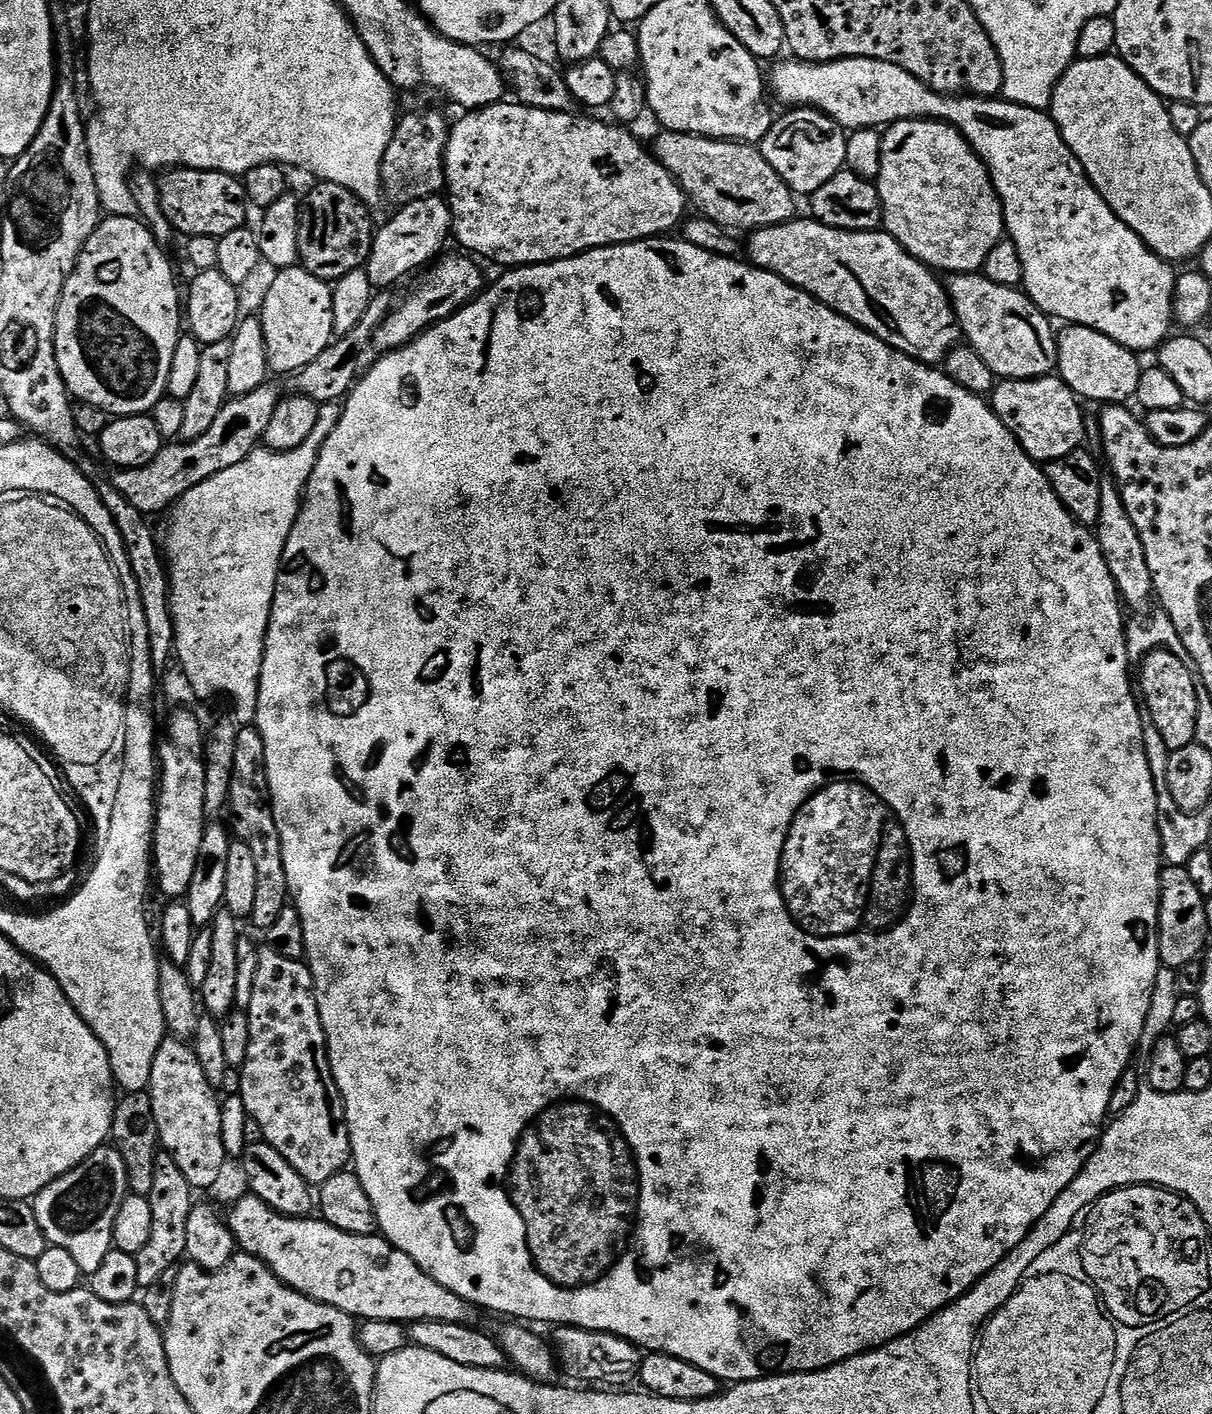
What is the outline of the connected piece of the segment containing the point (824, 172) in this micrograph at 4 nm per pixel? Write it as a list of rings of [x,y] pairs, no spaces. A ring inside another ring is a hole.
[[[807,106],[788,110],[784,117],[773,119],[772,128],[764,135],[758,147],[760,153],[774,166],[774,170],[792,189],[793,193],[811,194],[818,190],[818,186],[826,186],[834,174],[838,174],[845,167],[846,142],[845,129],[835,120],[831,120],[822,111]]]

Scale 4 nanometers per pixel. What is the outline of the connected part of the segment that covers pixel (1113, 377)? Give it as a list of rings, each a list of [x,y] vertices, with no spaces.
[[[1081,324],[1061,327],[1056,337],[1058,375],[1081,401],[1097,400],[1100,406],[1124,406],[1135,397],[1142,371],[1141,357],[1126,346]]]

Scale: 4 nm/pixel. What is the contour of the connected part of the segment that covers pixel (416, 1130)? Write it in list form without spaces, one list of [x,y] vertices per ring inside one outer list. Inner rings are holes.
[[[653,238],[653,239],[651,239],[651,240],[635,240],[635,241],[634,241],[634,242],[630,242],[630,243],[629,243],[629,244],[615,244],[615,245],[614,245],[614,246],[606,246],[606,247],[605,247],[605,248],[595,248],[595,249],[594,249],[594,250],[590,250],[590,251],[589,251],[589,252],[583,252],[583,253],[582,253],[582,254],[578,254],[578,255],[577,255],[577,256],[571,256],[571,257],[570,257],[570,258],[566,258],[566,259],[565,259],[565,260],[555,260],[555,261],[554,261],[554,262],[550,262],[550,263],[549,263],[549,264],[526,264],[526,265],[524,265],[524,267],[522,267],[522,268],[514,268],[514,269],[511,269],[511,270],[508,270],[508,271],[505,271],[505,272],[504,272],[504,273],[503,273],[503,274],[504,274],[504,275],[505,275],[505,276],[500,276],[500,277],[498,277],[498,278],[497,278],[497,280],[496,280],[496,281],[494,281],[494,282],[493,282],[493,284],[492,284],[492,281],[491,281],[491,283],[489,283],[489,284],[488,284],[488,285],[487,285],[487,287],[485,287],[485,289],[484,289],[484,291],[483,291],[483,292],[481,292],[481,293],[480,293],[480,295],[479,295],[479,296],[477,296],[477,297],[476,297],[476,299],[475,299],[475,300],[472,300],[472,301],[471,301],[471,302],[470,302],[470,303],[468,303],[468,305],[467,305],[467,306],[466,306],[466,307],[464,307],[464,308],[460,308],[460,309],[458,309],[458,310],[457,310],[457,311],[456,311],[456,312],[455,312],[455,314],[454,314],[454,315],[453,315],[453,316],[451,316],[451,317],[450,317],[450,318],[446,318],[446,319],[445,319],[445,320],[443,320],[443,321],[442,321],[442,322],[438,322],[438,323],[437,323],[437,324],[434,324],[434,325],[432,325],[432,327],[430,327],[430,328],[426,328],[426,329],[424,329],[424,333],[423,333],[423,334],[421,334],[421,335],[420,335],[420,336],[418,336],[418,337],[416,337],[416,339],[414,339],[414,340],[411,340],[411,342],[409,342],[409,343],[408,343],[408,344],[405,344],[405,345],[404,345],[404,347],[402,347],[402,348],[396,348],[396,349],[394,349],[394,350],[393,350],[393,352],[385,352],[385,353],[383,353],[383,355],[381,355],[381,356],[380,356],[380,357],[379,357],[379,359],[380,359],[380,361],[378,361],[378,362],[377,362],[377,364],[376,364],[376,365],[374,365],[374,366],[373,366],[373,368],[372,368],[372,369],[370,369],[370,370],[369,370],[369,372],[368,372],[368,369],[367,369],[367,371],[365,371],[365,372],[364,372],[364,373],[363,373],[363,375],[361,375],[361,376],[360,376],[360,377],[359,377],[359,379],[357,379],[357,381],[356,381],[356,383],[355,383],[355,385],[354,385],[354,387],[353,387],[353,389],[352,389],[352,391],[351,391],[351,392],[349,392],[349,393],[348,393],[348,395],[347,395],[347,397],[346,397],[346,399],[345,399],[345,400],[344,400],[344,401],[343,401],[343,404],[342,404],[342,411],[341,411],[341,414],[340,414],[340,421],[339,421],[339,422],[338,422],[338,426],[334,426],[334,430],[333,430],[333,431],[332,431],[332,433],[331,433],[331,434],[330,434],[330,438],[326,438],[326,442],[325,442],[325,443],[324,443],[324,445],[323,445],[323,446],[322,446],[322,450],[321,450],[321,451],[320,451],[320,453],[319,453],[319,454],[318,454],[318,462],[317,462],[317,463],[316,463],[316,465],[315,465],[315,466],[314,466],[314,474],[310,474],[310,478],[309,478],[309,479],[308,479],[308,487],[307,487],[307,488],[305,488],[305,490],[304,490],[304,498],[303,498],[303,501],[302,501],[302,503],[301,503],[301,506],[300,506],[300,513],[299,513],[299,514],[298,514],[298,518],[297,518],[297,519],[296,519],[296,521],[295,521],[295,522],[294,522],[294,530],[290,530],[290,538],[289,538],[289,539],[288,539],[288,541],[287,541],[287,542],[286,542],[286,550],[285,550],[285,551],[284,551],[284,553],[283,553],[283,554],[282,554],[282,562],[281,562],[281,563],[280,563],[280,573],[279,573],[279,574],[278,574],[278,582],[277,582],[277,583],[276,583],[276,589],[275,589],[275,590],[274,590],[274,606],[273,606],[273,607],[272,607],[272,613],[271,613],[271,614],[270,614],[270,626],[269,626],[269,627],[268,627],[268,637],[267,637],[267,638],[266,638],[266,646],[265,646],[265,647],[264,647],[264,657],[263,657],[263,658],[262,658],[262,674],[261,674],[261,675],[260,675],[260,689],[259,689],[259,690],[258,690],[258,710],[257,710],[257,711],[256,711],[256,723],[255,723],[255,725],[254,725],[254,727],[255,727],[255,728],[257,728],[257,729],[258,729],[258,730],[259,730],[259,732],[260,732],[260,733],[261,733],[261,734],[262,734],[262,738],[263,738],[263,739],[264,739],[264,741],[265,741],[265,742],[266,742],[266,774],[267,774],[267,775],[268,775],[268,785],[269,785],[269,786],[270,786],[270,794],[271,794],[271,795],[272,795],[272,809],[273,809],[273,810],[274,810],[274,822],[275,822],[275,823],[276,823],[276,825],[277,825],[277,826],[278,826],[278,834],[279,834],[279,835],[280,835],[280,837],[281,837],[281,838],[282,838],[282,862],[286,862],[286,878],[287,878],[287,879],[288,879],[288,894],[289,894],[289,897],[290,897],[290,900],[291,900],[291,903],[292,903],[292,904],[293,904],[293,905],[294,905],[294,907],[296,907],[296,909],[297,909],[297,910],[298,910],[298,914],[299,914],[299,915],[300,915],[300,917],[301,917],[301,918],[302,918],[302,934],[306,934],[306,950],[305,950],[305,951],[304,951],[304,954],[305,954],[305,957],[306,957],[306,963],[307,963],[307,966],[308,966],[308,968],[309,968],[309,970],[310,970],[310,971],[311,971],[311,972],[312,972],[312,986],[313,986],[313,989],[314,989],[314,991],[315,991],[315,994],[316,994],[316,1005],[317,1005],[317,1006],[318,1006],[318,1014],[319,1014],[319,1015],[320,1015],[320,1017],[321,1017],[321,1018],[322,1018],[322,1026],[323,1026],[323,1027],[324,1027],[324,1033],[325,1033],[325,1034],[326,1034],[326,1038],[327,1038],[327,1039],[328,1039],[328,1061],[329,1061],[329,1062],[330,1062],[330,1066],[331,1066],[331,1067],[332,1067],[332,1073],[333,1073],[333,1074],[334,1074],[334,1078],[335,1078],[335,1079],[336,1079],[336,1085],[337,1085],[337,1086],[338,1086],[338,1090],[339,1090],[339,1091],[340,1091],[340,1096],[341,1096],[341,1097],[342,1097],[342,1099],[344,1099],[344,1113],[345,1113],[345,1114],[346,1114],[346,1122],[347,1122],[347,1123],[348,1123],[348,1133],[349,1133],[349,1134],[350,1134],[350,1142],[351,1142],[351,1143],[352,1143],[352,1158],[351,1158],[351,1163],[352,1163],[352,1164],[353,1164],[353,1165],[354,1165],[354,1171],[355,1171],[355,1173],[356,1173],[356,1176],[357,1176],[357,1178],[359,1178],[359,1179],[360,1179],[360,1181],[361,1181],[361,1182],[362,1182],[362,1190],[366,1190],[366,1198],[370,1198],[370,1202],[371,1202],[371,1203],[372,1203],[372,1205],[373,1205],[373,1206],[374,1206],[374,1214],[375,1214],[375,1215],[376,1215],[376,1219],[375,1219],[375,1221],[374,1221],[374,1224],[375,1224],[375,1227],[376,1227],[376,1226],[378,1226],[378,1227],[380,1227],[380,1228],[381,1228],[381,1229],[380,1229],[380,1228],[377,1228],[377,1229],[379,1229],[379,1231],[380,1231],[380,1232],[381,1232],[381,1233],[382,1233],[382,1235],[383,1235],[383,1237],[384,1237],[384,1239],[386,1239],[386,1240],[389,1240],[389,1242],[391,1242],[391,1243],[392,1243],[392,1245],[393,1245],[393,1246],[395,1246],[395,1247],[396,1247],[396,1248],[397,1248],[397,1249],[398,1249],[398,1250],[402,1250],[402,1251],[403,1251],[403,1252],[405,1252],[405,1253],[406,1253],[406,1254],[407,1254],[407,1255],[408,1255],[408,1256],[409,1256],[409,1257],[410,1257],[410,1259],[412,1259],[412,1260],[413,1260],[413,1261],[414,1261],[414,1262],[415,1262],[415,1263],[416,1263],[416,1265],[418,1265],[418,1266],[419,1266],[419,1268],[420,1268],[420,1269],[421,1269],[421,1270],[423,1270],[423,1271],[424,1271],[424,1272],[425,1272],[425,1273],[426,1273],[426,1274],[430,1274],[430,1278],[434,1278],[434,1279],[435,1279],[435,1280],[436,1280],[436,1281],[438,1281],[438,1283],[440,1283],[440,1284],[441,1284],[441,1285],[442,1285],[442,1286],[446,1286],[446,1287],[447,1287],[447,1288],[448,1288],[448,1289],[450,1289],[450,1291],[452,1291],[452,1292],[453,1292],[453,1293],[454,1293],[454,1294],[458,1294],[458,1295],[459,1295],[459,1296],[461,1296],[461,1297],[462,1297],[462,1298],[466,1298],[466,1299],[467,1299],[467,1300],[469,1300],[469,1302],[471,1302],[471,1303],[472,1303],[472,1304],[475,1304],[475,1305],[476,1305],[476,1307],[477,1307],[477,1309],[480,1309],[480,1310],[484,1310],[484,1308],[489,1308],[489,1310],[490,1310],[490,1311],[492,1311],[492,1312],[501,1312],[501,1314],[502,1314],[502,1315],[504,1315],[504,1316],[508,1316],[508,1317],[504,1317],[504,1318],[515,1318],[515,1319],[516,1319],[516,1320],[517,1320],[517,1321],[520,1321],[520,1322],[531,1322],[531,1323],[532,1323],[532,1324],[533,1324],[533,1325],[536,1325],[536,1324],[552,1324],[552,1325],[551,1325],[551,1326],[561,1326],[561,1325],[568,1325],[568,1326],[570,1326],[570,1327],[578,1327],[578,1328],[584,1328],[584,1329],[586,1329],[586,1330],[587,1330],[587,1331],[594,1331],[594,1332],[609,1332],[609,1334],[611,1334],[611,1335],[616,1335],[616,1336],[621,1336],[621,1337],[622,1337],[622,1339],[626,1339],[626,1340],[629,1340],[629,1342],[630,1342],[630,1343],[632,1343],[632,1344],[634,1344],[634,1345],[636,1345],[636,1346],[637,1346],[637,1348],[639,1348],[639,1349],[641,1349],[641,1350],[643,1350],[643,1351],[644,1351],[644,1352],[645,1352],[645,1353],[649,1353],[649,1352],[661,1352],[661,1353],[662,1353],[662,1354],[666,1354],[666,1355],[667,1355],[667,1356],[673,1356],[673,1357],[674,1357],[674,1358],[682,1358],[682,1362],[690,1362],[690,1363],[691,1363],[691,1364],[693,1364],[693,1365],[694,1365],[694,1366],[698,1366],[698,1367],[699,1367],[699,1368],[701,1368],[701,1369],[702,1369],[702,1370],[706,1370],[706,1374],[714,1374],[714,1375],[715,1375],[715,1376],[716,1376],[716,1377],[718,1377],[718,1379],[720,1379],[720,1380],[721,1380],[721,1381],[722,1381],[722,1382],[731,1382],[731,1383],[732,1383],[732,1384],[740,1384],[740,1383],[741,1383],[741,1382],[743,1382],[743,1380],[761,1380],[761,1378],[763,1378],[763,1377],[764,1377],[764,1376],[775,1376],[775,1375],[777,1375],[777,1373],[780,1373],[780,1374],[783,1374],[783,1373],[786,1373],[786,1372],[817,1372],[817,1371],[818,1371],[818,1370],[822,1370],[822,1369],[823,1369],[823,1368],[829,1368],[829,1367],[830,1367],[830,1366],[834,1366],[834,1365],[835,1365],[835,1364],[837,1364],[837,1363],[838,1363],[838,1362],[842,1362],[842,1361],[843,1361],[843,1360],[849,1360],[849,1358],[851,1358],[851,1357],[852,1357],[852,1356],[860,1356],[860,1355],[861,1355],[861,1354],[863,1354],[863,1353],[864,1353],[864,1352],[872,1352],[872,1351],[873,1351],[873,1350],[875,1350],[875,1349],[876,1349],[876,1348],[881,1348],[881,1347],[882,1347],[882,1346],[883,1346],[883,1345],[884,1345],[884,1344],[888,1344],[888,1343],[889,1343],[889,1342],[890,1342],[890,1341],[892,1341],[892,1340],[896,1340],[896,1339],[897,1339],[897,1338],[898,1338],[898,1337],[900,1337],[900,1336],[905,1336],[905,1334],[906,1334],[906,1333],[908,1333],[908,1332],[913,1332],[913,1331],[914,1331],[914,1329],[915,1329],[915,1328],[917,1328],[917,1327],[918,1327],[918,1326],[922,1326],[922,1325],[923,1325],[923,1324],[925,1324],[925,1322],[926,1322],[926,1321],[928,1321],[928,1320],[929,1320],[929,1319],[930,1319],[930,1317],[932,1317],[932,1315],[933,1315],[933,1314],[935,1314],[935,1312],[940,1312],[940,1311],[941,1311],[941,1310],[942,1310],[942,1309],[944,1309],[944,1308],[945,1308],[945,1307],[946,1307],[946,1306],[950,1306],[950,1305],[951,1305],[951,1304],[953,1304],[953,1303],[954,1303],[954,1301],[956,1301],[956,1299],[958,1299],[958,1297],[960,1297],[960,1296],[964,1296],[964,1295],[965,1295],[965,1294],[966,1294],[966,1293],[967,1293],[967,1292],[968,1292],[968,1291],[969,1291],[969,1290],[971,1290],[971,1289],[972,1289],[972,1288],[973,1288],[973,1287],[974,1287],[974,1286],[975,1286],[975,1285],[976,1285],[976,1283],[978,1283],[978,1282],[979,1282],[979,1281],[980,1281],[980,1280],[981,1280],[981,1278],[983,1278],[983,1277],[984,1277],[984,1276],[985,1276],[985,1275],[986,1275],[986,1273],[988,1273],[988,1272],[989,1272],[989,1271],[990,1271],[990,1270],[994,1270],[994,1266],[998,1266],[998,1262],[1002,1262],[1002,1258],[1006,1258],[1006,1254],[1010,1254],[1010,1250],[1014,1250],[1014,1246],[1018,1246],[1018,1245],[1019,1245],[1019,1244],[1021,1244],[1021,1243],[1022,1243],[1022,1242],[1023,1242],[1023,1241],[1024,1241],[1024,1239],[1026,1239],[1026,1237],[1028,1237],[1028,1235],[1029,1235],[1029,1234],[1030,1234],[1030,1230],[1031,1230],[1031,1229],[1032,1229],[1032,1227],[1033,1227],[1033,1226],[1034,1226],[1034,1225],[1035,1225],[1035,1224],[1036,1224],[1036,1223],[1038,1223],[1038,1221],[1040,1221],[1040,1220],[1041,1220],[1041,1219],[1042,1219],[1042,1218],[1043,1218],[1043,1216],[1044,1216],[1044,1215],[1046,1215],[1046,1213],[1048,1213],[1048,1211],[1049,1211],[1049,1210],[1050,1210],[1050,1206],[1051,1206],[1051,1205],[1052,1205],[1052,1204],[1053,1204],[1053,1203],[1054,1203],[1054,1201],[1056,1201],[1056,1199],[1057,1199],[1057,1198],[1058,1198],[1058,1194],[1062,1194],[1062,1190],[1066,1190],[1066,1186],[1070,1186],[1070,1182],[1074,1182],[1074,1178],[1078,1178],[1078,1174],[1079,1174],[1079,1173],[1080,1173],[1080,1172],[1081,1172],[1081,1171],[1082,1171],[1082,1170],[1083,1170],[1083,1168],[1084,1168],[1084,1167],[1085,1167],[1085,1166],[1086,1166],[1086,1162],[1087,1162],[1087,1161],[1088,1161],[1088,1159],[1089,1159],[1089,1158],[1091,1158],[1091,1156],[1092,1156],[1092,1155],[1093,1155],[1093,1154],[1094,1154],[1094,1150],[1095,1150],[1095,1149],[1096,1149],[1096,1146],[1097,1146],[1097,1144],[1099,1144],[1099,1143],[1100,1143],[1100,1138],[1101,1138],[1101,1136],[1103,1136],[1103,1134],[1104,1134],[1104,1129],[1105,1129],[1105,1127],[1106,1127],[1106,1121],[1107,1121],[1107,1120],[1108,1120],[1108,1119],[1109,1119],[1109,1116],[1110,1116],[1110,1113],[1109,1113],[1109,1110],[1108,1110],[1108,1107],[1109,1107],[1109,1106],[1110,1106],[1110,1094],[1114,1094],[1114,1086],[1118,1086],[1118,1078],[1122,1078],[1122,1074],[1123,1074],[1123,1073],[1124,1073],[1124,1072],[1126,1072],[1126,1071],[1129,1071],[1129,1068],[1130,1068],[1130,1065],[1131,1065],[1131,1064],[1128,1064],[1128,1063],[1130,1063],[1130,1062],[1131,1062],[1131,1060],[1132,1060],[1132,1055],[1134,1055],[1134,1054],[1135,1054],[1135,1055],[1137,1055],[1137,1052],[1138,1052],[1138,1049],[1139,1049],[1139,1047],[1140,1047],[1140,1039],[1141,1039],[1141,1038],[1142,1038],[1142,1026],[1146,1026],[1146,1013],[1148,1013],[1148,1012],[1149,1012],[1149,1011],[1150,1011],[1150,994],[1154,994],[1154,978],[1158,978],[1158,974],[1159,974],[1159,973],[1160,973],[1160,970],[1161,970],[1161,967],[1162,967],[1162,965],[1161,965],[1161,963],[1160,963],[1160,951],[1159,951],[1159,950],[1158,950],[1158,934],[1159,934],[1159,933],[1160,933],[1160,931],[1159,931],[1159,930],[1158,930],[1158,914],[1159,914],[1159,913],[1160,913],[1160,874],[1161,874],[1161,871],[1162,871],[1162,845],[1161,845],[1161,842],[1160,842],[1160,827],[1159,827],[1159,826],[1158,826],[1158,796],[1157,796],[1157,795],[1156,795],[1156,786],[1157,786],[1157,783],[1158,783],[1158,780],[1157,780],[1157,777],[1156,777],[1156,778],[1154,778],[1154,777],[1152,777],[1152,764],[1151,764],[1151,762],[1150,762],[1150,761],[1148,761],[1148,752],[1147,752],[1147,750],[1146,750],[1146,749],[1144,749],[1144,724],[1145,724],[1145,728],[1146,728],[1146,720],[1145,720],[1145,717],[1144,717],[1144,716],[1143,716],[1143,715],[1142,715],[1142,708],[1141,708],[1141,705],[1140,705],[1140,704],[1139,704],[1139,703],[1138,703],[1138,696],[1137,696],[1137,693],[1136,693],[1136,692],[1135,692],[1135,691],[1134,691],[1134,693],[1132,693],[1132,686],[1133,686],[1133,690],[1134,690],[1134,680],[1133,680],[1133,677],[1132,677],[1132,680],[1131,680],[1131,678],[1130,678],[1130,677],[1128,677],[1128,671],[1130,671],[1130,665],[1129,665],[1129,662],[1128,662],[1128,638],[1127,638],[1127,635],[1126,635],[1126,619],[1125,619],[1125,620],[1124,620],[1124,616],[1125,616],[1125,617],[1126,617],[1126,612],[1125,612],[1125,609],[1124,609],[1124,608],[1123,608],[1123,607],[1122,607],[1122,601],[1121,601],[1121,598],[1120,598],[1120,592],[1119,592],[1119,591],[1118,591],[1118,590],[1117,590],[1117,588],[1116,588],[1116,583],[1115,583],[1115,582],[1114,582],[1114,578],[1113,578],[1113,577],[1112,577],[1112,575],[1111,575],[1111,574],[1110,574],[1110,570],[1109,570],[1109,569],[1108,569],[1108,567],[1107,567],[1107,566],[1106,566],[1106,558],[1105,558],[1105,557],[1104,557],[1104,555],[1103,555],[1103,554],[1102,554],[1102,550],[1101,550],[1101,549],[1100,549],[1100,547],[1099,547],[1099,546],[1098,546],[1098,542],[1097,542],[1097,541],[1096,541],[1096,533],[1095,533],[1095,531],[1093,531],[1093,529],[1092,529],[1092,528],[1091,528],[1091,527],[1088,527],[1088,526],[1085,526],[1085,525],[1083,525],[1083,524],[1079,524],[1079,522],[1077,522],[1077,521],[1076,521],[1076,520],[1075,520],[1075,519],[1074,519],[1074,517],[1072,517],[1072,516],[1071,516],[1071,514],[1069,514],[1069,513],[1068,513],[1068,511],[1066,511],[1066,510],[1065,510],[1065,508],[1064,508],[1064,507],[1063,507],[1063,506],[1062,506],[1062,502],[1061,502],[1061,501],[1060,501],[1060,499],[1059,499],[1059,498],[1058,498],[1058,494],[1054,494],[1054,490],[1053,490],[1053,489],[1052,489],[1052,487],[1051,487],[1051,486],[1050,486],[1050,482],[1049,482],[1049,481],[1048,481],[1048,476],[1047,476],[1047,475],[1046,475],[1046,473],[1044,473],[1044,469],[1043,469],[1043,467],[1041,467],[1041,465],[1040,465],[1040,464],[1039,464],[1039,463],[1037,463],[1037,461],[1035,461],[1035,460],[1031,460],[1031,459],[1030,459],[1030,458],[1029,458],[1029,457],[1028,457],[1028,455],[1027,455],[1027,454],[1026,454],[1026,450],[1022,450],[1022,446],[1021,446],[1021,445],[1020,445],[1020,443],[1019,443],[1019,442],[1018,442],[1018,441],[1017,441],[1017,440],[1016,440],[1016,439],[1015,439],[1015,438],[1014,438],[1014,434],[1010,434],[1010,430],[1006,430],[1006,426],[1005,426],[1005,425],[1004,425],[1004,423],[1003,423],[1003,422],[1001,422],[1001,421],[1000,421],[1000,419],[999,419],[999,418],[998,418],[998,414],[997,414],[997,413],[996,413],[996,411],[995,411],[995,410],[994,410],[994,409],[993,409],[993,408],[992,408],[992,405],[991,405],[991,403],[989,403],[989,401],[988,401],[988,400],[987,400],[987,399],[985,399],[985,397],[982,397],[982,396],[975,396],[975,395],[974,395],[974,394],[973,394],[973,392],[971,392],[971,391],[970,391],[970,390],[966,390],[966,389],[965,389],[965,388],[963,388],[963,387],[962,387],[962,386],[958,386],[958,382],[954,382],[954,381],[953,381],[953,380],[952,380],[952,379],[950,379],[950,378],[949,378],[949,376],[947,376],[947,374],[945,374],[945,373],[944,373],[944,371],[942,371],[942,370],[941,370],[941,369],[940,369],[940,368],[939,368],[939,367],[936,367],[936,366],[933,366],[933,365],[931,365],[931,364],[924,364],[924,363],[922,363],[922,361],[921,361],[921,360],[915,360],[915,359],[914,359],[914,358],[910,358],[910,357],[909,357],[909,356],[907,356],[907,355],[906,355],[906,354],[902,354],[902,353],[901,353],[901,352],[900,352],[900,351],[899,351],[899,350],[897,350],[897,348],[891,348],[891,347],[890,347],[890,345],[889,345],[889,344],[887,344],[887,343],[886,343],[886,342],[882,342],[882,341],[881,341],[881,340],[879,340],[879,338],[877,338],[877,337],[876,337],[876,336],[875,336],[875,335],[874,335],[874,334],[870,334],[870,333],[869,333],[869,332],[868,332],[868,331],[866,331],[866,330],[865,330],[865,328],[859,328],[859,326],[857,326],[857,325],[856,325],[856,324],[855,324],[855,322],[853,322],[853,320],[848,320],[848,319],[846,319],[846,318],[845,318],[845,316],[843,316],[843,315],[842,315],[842,314],[838,314],[838,313],[837,313],[837,312],[836,312],[836,311],[834,311],[834,310],[833,310],[833,309],[832,309],[832,308],[829,308],[829,307],[828,307],[828,305],[826,305],[826,304],[821,304],[821,303],[820,303],[820,301],[819,301],[819,300],[815,300],[815,299],[814,299],[814,297],[813,297],[813,296],[811,296],[811,295],[810,295],[810,293],[808,293],[808,292],[804,292],[804,291],[802,291],[802,289],[801,289],[801,288],[795,288],[795,286],[794,286],[794,285],[793,285],[793,284],[791,284],[791,283],[790,283],[790,282],[786,282],[786,281],[785,281],[785,280],[784,280],[784,279],[783,279],[783,278],[782,278],[782,277],[780,277],[780,276],[779,276],[779,275],[778,275],[778,274],[774,274],[774,273],[773,273],[773,272],[767,272],[767,271],[766,271],[766,270],[762,270],[762,269],[761,269],[761,268],[755,268],[755,267],[754,267],[754,266],[753,266],[753,265],[752,265],[752,264],[751,264],[751,262],[745,262],[745,261],[744,261],[744,260],[743,260],[743,259],[740,259],[740,258],[733,258],[733,257],[731,257],[731,256],[715,256],[715,255],[714,255],[714,254],[710,254],[710,253],[709,253],[709,252],[707,252],[707,251],[706,251],[706,250],[698,250],[698,246],[690,246],[690,242],[686,242],[686,241],[685,241],[685,240],[683,240],[683,238],[676,238],[676,240],[668,240],[668,239],[672,239],[672,238]]]

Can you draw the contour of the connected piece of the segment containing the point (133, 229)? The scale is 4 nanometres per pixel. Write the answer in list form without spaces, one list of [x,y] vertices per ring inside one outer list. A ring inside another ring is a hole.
[[[114,215],[101,219],[94,234],[90,234],[90,238],[84,243],[84,251],[76,260],[76,269],[72,271],[62,290],[60,305],[56,311],[56,361],[65,386],[77,401],[80,399],[82,403],[89,404],[92,408],[101,408],[102,411],[109,412],[107,415],[112,418],[151,413],[153,406],[159,400],[165,399],[170,378],[170,362],[174,362],[174,346],[178,346],[182,335],[181,289],[180,292],[176,289],[176,276],[172,273],[172,264],[168,261],[167,254],[160,249],[159,242],[152,237],[151,230],[141,220],[135,216]]]

